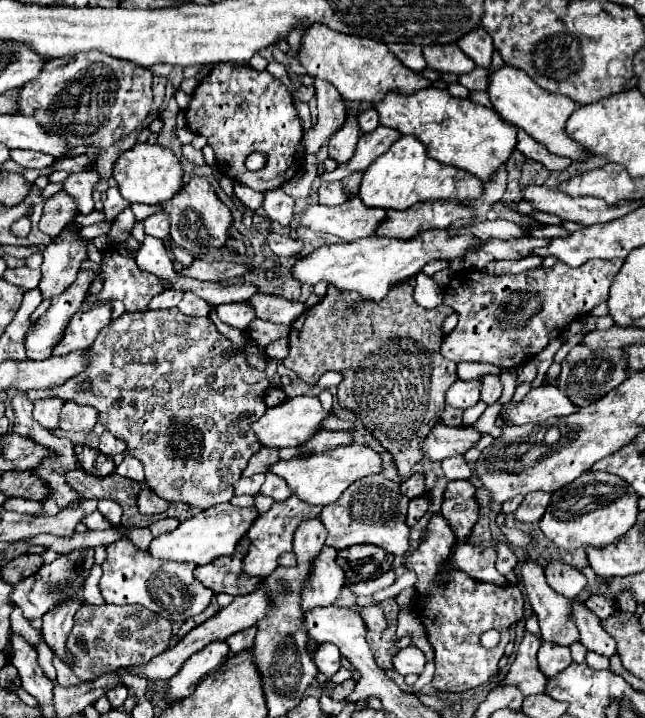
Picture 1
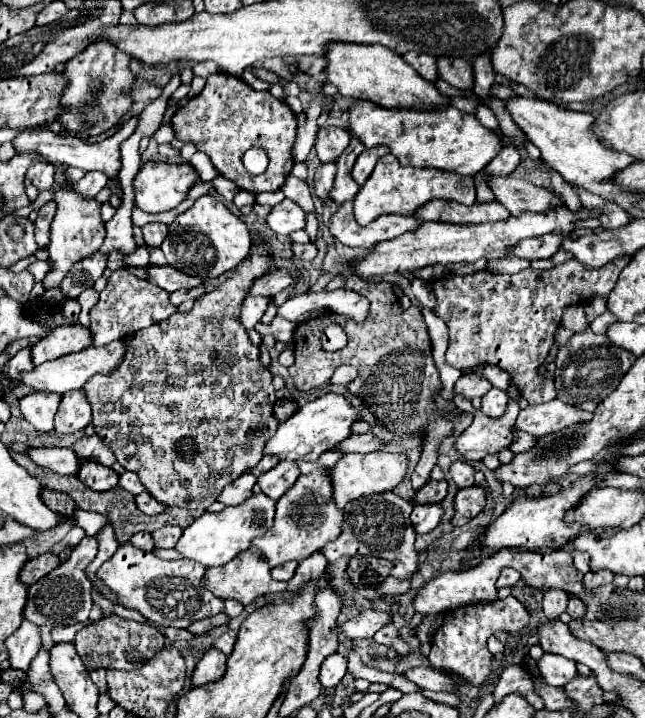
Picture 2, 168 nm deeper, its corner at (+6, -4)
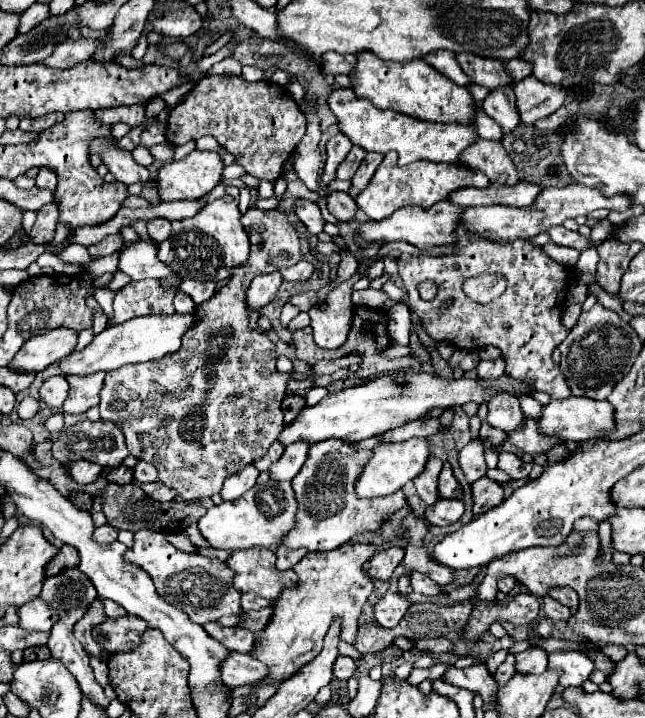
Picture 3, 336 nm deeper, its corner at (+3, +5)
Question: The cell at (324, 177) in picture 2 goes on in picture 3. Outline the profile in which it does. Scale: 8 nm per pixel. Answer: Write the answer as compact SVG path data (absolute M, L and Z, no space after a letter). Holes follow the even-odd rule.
M329 192L329 196L327 196L327 208L329 208L329 212L337 220L347 222L347 220L355 218L357 204L355 204L355 200L347 192Z

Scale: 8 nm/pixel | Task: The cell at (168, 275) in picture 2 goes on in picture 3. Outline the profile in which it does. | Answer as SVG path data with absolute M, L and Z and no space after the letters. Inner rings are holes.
M137 242L121 252L119 258L119 270L123 270L133 280L145 280L145 278L167 278L175 272L157 258L157 244L149 242Z

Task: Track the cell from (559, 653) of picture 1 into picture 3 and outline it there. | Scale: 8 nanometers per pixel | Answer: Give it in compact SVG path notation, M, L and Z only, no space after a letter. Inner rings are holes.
M557 650L549 654L549 670L561 670L559 684L567 686L581 686L583 680L595 670L595 664L585 652L577 650Z

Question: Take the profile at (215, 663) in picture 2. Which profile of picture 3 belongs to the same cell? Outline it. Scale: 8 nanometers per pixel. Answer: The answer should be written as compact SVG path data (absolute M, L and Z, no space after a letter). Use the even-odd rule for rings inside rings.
M231 652L219 664L219 672L225 686L237 688L237 686L251 686L259 682L267 674L267 666L259 664L259 660L251 658L249 654Z

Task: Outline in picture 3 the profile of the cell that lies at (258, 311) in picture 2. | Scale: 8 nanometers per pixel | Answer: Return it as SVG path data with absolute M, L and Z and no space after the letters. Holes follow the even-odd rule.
M271 272L271 274L263 274L263 276L257 276L249 290L247 290L247 304L251 310L261 310L263 306L267 306L277 290L281 286L281 274L279 272Z

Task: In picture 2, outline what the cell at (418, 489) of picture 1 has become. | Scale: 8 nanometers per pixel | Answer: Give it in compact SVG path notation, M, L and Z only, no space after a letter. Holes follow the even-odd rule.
M430 479L420 491L416 491L414 501L418 505L426 505L426 503L440 503L448 493L448 483L446 481L434 481Z

